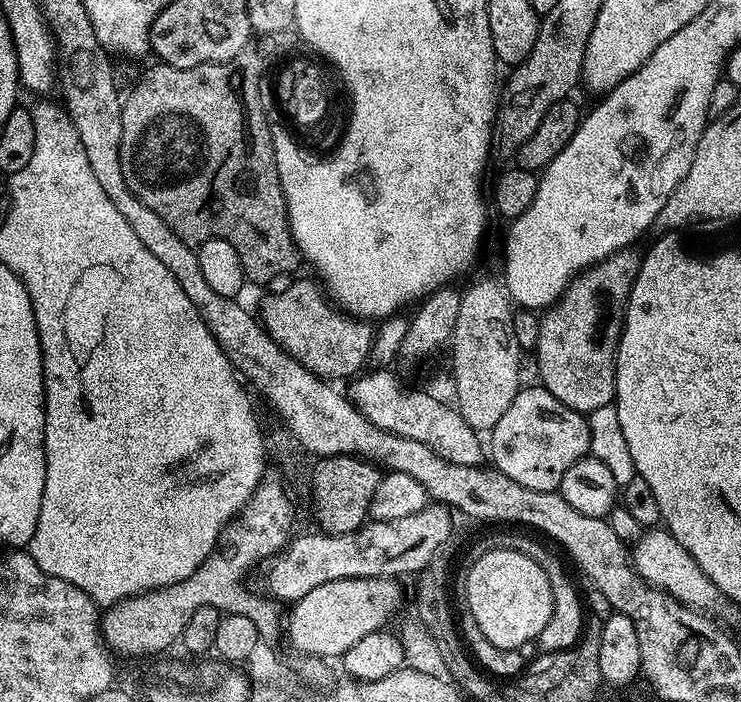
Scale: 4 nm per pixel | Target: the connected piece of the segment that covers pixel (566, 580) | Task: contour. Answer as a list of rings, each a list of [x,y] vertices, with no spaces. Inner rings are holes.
[[[492,530],[489,536],[484,536],[481,540],[476,540],[468,548],[469,561],[482,558],[482,554],[486,554],[495,548],[512,548],[515,552],[526,554],[526,558],[534,558],[534,562],[538,562],[538,566],[542,566],[542,570],[546,570],[546,578],[550,578],[550,590],[552,591],[552,613],[550,614],[550,622],[546,622],[546,626],[542,626],[538,637],[538,645],[540,650],[545,652],[563,653],[567,648],[573,648],[579,642],[584,631],[584,622],[586,613],[580,605],[580,596],[576,593],[576,588],[572,585],[570,577],[564,573],[564,568],[560,565],[560,560],[552,552],[547,552],[539,539],[531,540],[528,536],[515,536],[512,530]]]

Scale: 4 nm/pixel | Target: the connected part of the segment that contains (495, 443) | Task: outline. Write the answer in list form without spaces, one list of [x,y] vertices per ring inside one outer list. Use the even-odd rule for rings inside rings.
[[[542,386],[535,387],[521,387],[506,414],[498,418],[498,426],[494,426],[490,433],[490,460],[492,456],[491,463],[498,471],[506,474],[506,478],[514,478],[514,482],[519,482],[521,486],[555,492],[566,470],[589,455],[590,430],[587,419],[581,413],[558,402],[558,398]]]

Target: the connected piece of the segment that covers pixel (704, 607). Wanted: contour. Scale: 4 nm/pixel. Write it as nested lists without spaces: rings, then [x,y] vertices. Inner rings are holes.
[[[666,530],[645,531],[640,539],[635,541],[630,559],[634,571],[645,584],[667,593],[687,608],[707,613],[708,608],[714,607],[718,602],[721,603],[722,597],[714,582],[710,582],[710,578],[698,566],[698,562],[694,562],[691,554]]]

